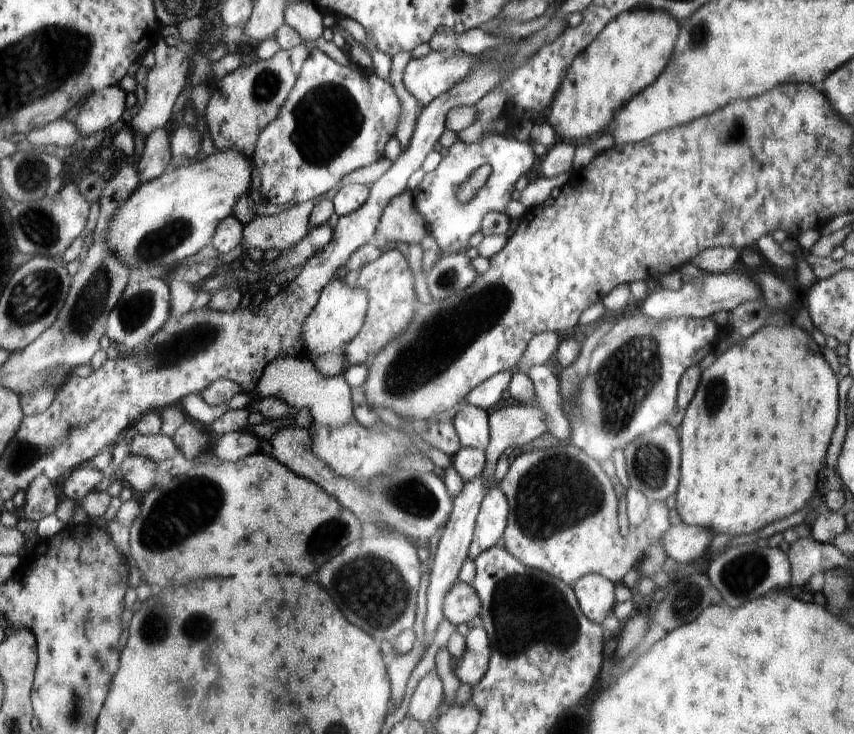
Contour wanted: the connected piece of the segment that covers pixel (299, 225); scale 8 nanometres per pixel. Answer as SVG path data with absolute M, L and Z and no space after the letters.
M342 184L334 186L334 190L324 192L314 201L306 201L298 206L292 206L275 215L256 215L243 227L243 246L262 250L288 250L299 243L308 232L308 220L315 204L321 200L333 200Z

